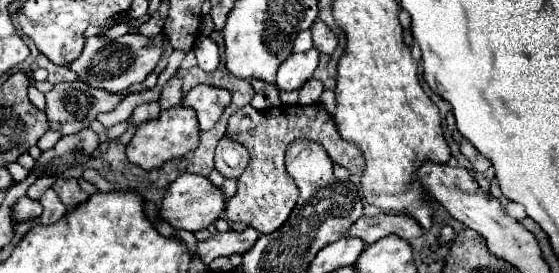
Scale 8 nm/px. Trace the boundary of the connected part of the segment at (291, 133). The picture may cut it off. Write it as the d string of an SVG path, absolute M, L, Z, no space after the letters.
M248 104L246 108L240 108L236 114L230 116L226 136L234 142L240 142L244 148L248 148L250 154L250 162L242 172L242 176L238 178L238 190L226 204L226 216L230 222L250 224L260 234L272 234L276 228L280 228L298 200L296 184L292 176L286 172L286 164L284 164L286 146L292 140L296 138L314 140L328 150L332 162L348 168L352 174L364 172L364 156L360 148L356 148L356 144L346 142L340 136L332 116L326 112L322 104L312 104L312 106L282 104L268 110L254 110Z

